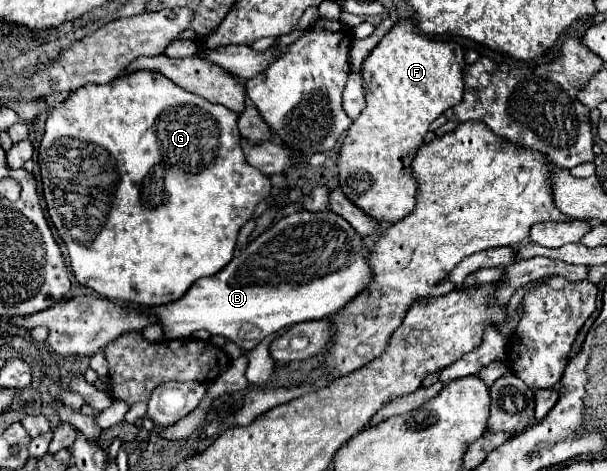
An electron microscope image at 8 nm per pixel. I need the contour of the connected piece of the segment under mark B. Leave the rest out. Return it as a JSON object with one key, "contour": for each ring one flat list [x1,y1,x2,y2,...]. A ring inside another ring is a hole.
{"contour":[[330,209,320,213,300,211,288,215,274,223,258,239,248,243,248,247,238,257,234,257,226,265,226,269,212,277,196,281,196,285,192,285,192,289,188,289,188,293,180,301,156,307,154,313,158,315,158,323,164,329,164,339,190,337,194,331,204,329,212,335,222,335,238,343,244,351,250,351,264,337,284,327,312,319,328,319,330,315,338,313,360,291,364,291,372,279,370,267,366,265,360,247,360,235,352,229,348,221,344,221]]}

